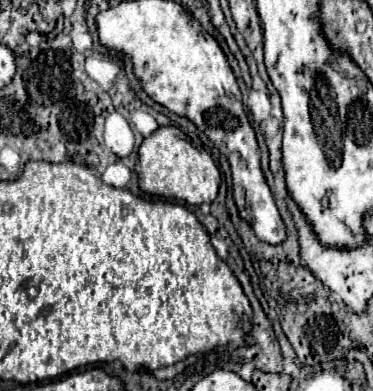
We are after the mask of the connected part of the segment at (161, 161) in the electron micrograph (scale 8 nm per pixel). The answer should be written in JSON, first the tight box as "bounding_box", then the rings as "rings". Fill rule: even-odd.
{"bounding_box":[138,126,220,206],"rings":[[[162,126],[144,138],[138,148],[138,162],[138,186],[144,194],[178,200],[190,206],[200,206],[204,202],[210,204],[218,196],[220,170],[216,168],[212,156],[206,150],[194,148],[186,134],[176,126]]]}

